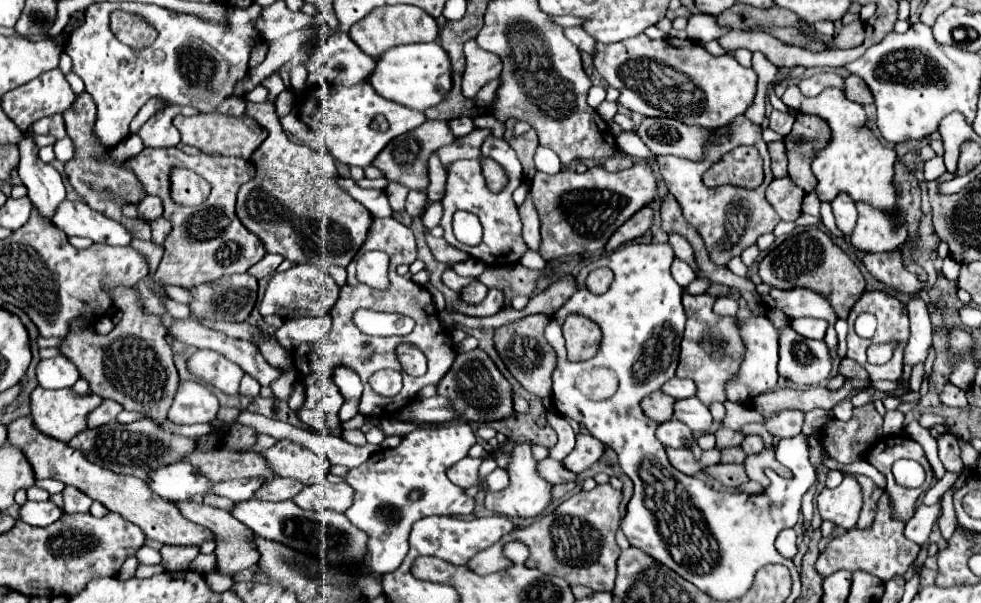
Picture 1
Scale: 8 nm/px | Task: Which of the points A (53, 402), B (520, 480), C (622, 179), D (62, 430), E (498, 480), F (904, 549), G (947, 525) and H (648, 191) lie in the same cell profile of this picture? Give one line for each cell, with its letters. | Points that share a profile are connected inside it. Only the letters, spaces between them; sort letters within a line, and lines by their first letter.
A D
B
C H
E
F
G

